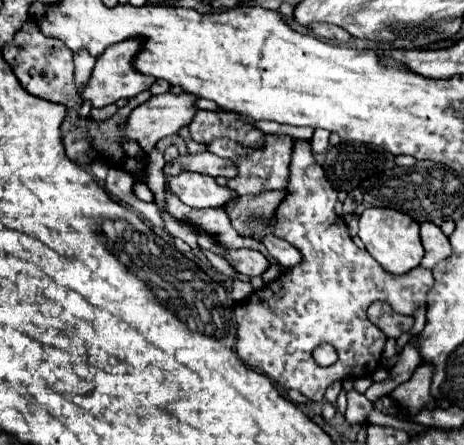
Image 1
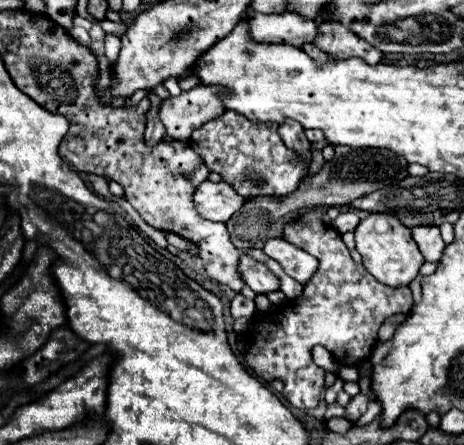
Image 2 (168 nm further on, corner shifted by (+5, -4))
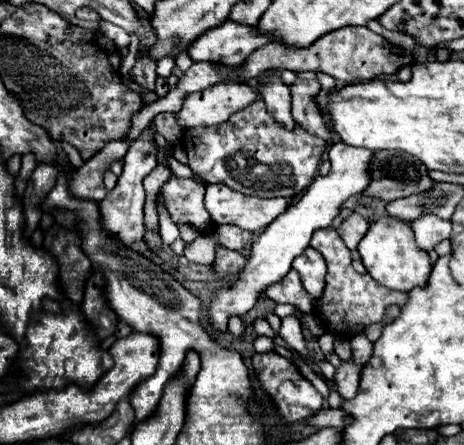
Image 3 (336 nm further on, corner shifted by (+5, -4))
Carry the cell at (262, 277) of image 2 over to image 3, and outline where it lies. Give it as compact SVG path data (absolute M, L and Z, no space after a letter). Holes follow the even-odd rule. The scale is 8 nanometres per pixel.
M290 270L280 282L268 286L264 290L264 296L280 304L292 304L302 312L312 312L314 304L314 298L310 298L308 292L304 292L304 288L300 286L300 276L296 270Z

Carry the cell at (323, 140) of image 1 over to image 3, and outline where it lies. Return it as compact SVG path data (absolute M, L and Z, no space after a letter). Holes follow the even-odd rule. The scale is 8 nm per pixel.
M296 80L292 86L292 116L296 120L296 124L300 124L306 132L332 142L330 132L326 130L324 122L320 120L320 116L316 116L316 108L312 108L312 92L320 90L320 84L316 80Z

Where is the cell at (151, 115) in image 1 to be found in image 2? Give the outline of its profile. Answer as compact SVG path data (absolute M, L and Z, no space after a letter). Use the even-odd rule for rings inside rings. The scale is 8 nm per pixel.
M194 86L176 98L168 98L160 106L160 120L166 124L166 132L172 140L186 142L196 128L224 114L224 104L220 104L220 92L216 88Z

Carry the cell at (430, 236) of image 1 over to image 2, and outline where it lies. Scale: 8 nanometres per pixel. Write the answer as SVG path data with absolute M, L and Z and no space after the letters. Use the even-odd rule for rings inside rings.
M416 226L416 228L412 228L412 236L414 236L420 252L424 254L426 262L438 262L442 258L446 244L440 238L440 228Z

